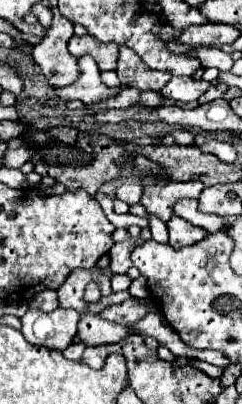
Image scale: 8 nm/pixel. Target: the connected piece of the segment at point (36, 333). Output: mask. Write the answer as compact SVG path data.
M29 307L27 313L21 317L21 333L29 343L63 351L69 347L69 343L73 343L81 317L82 314L75 309L59 307L57 311L43 313Z

